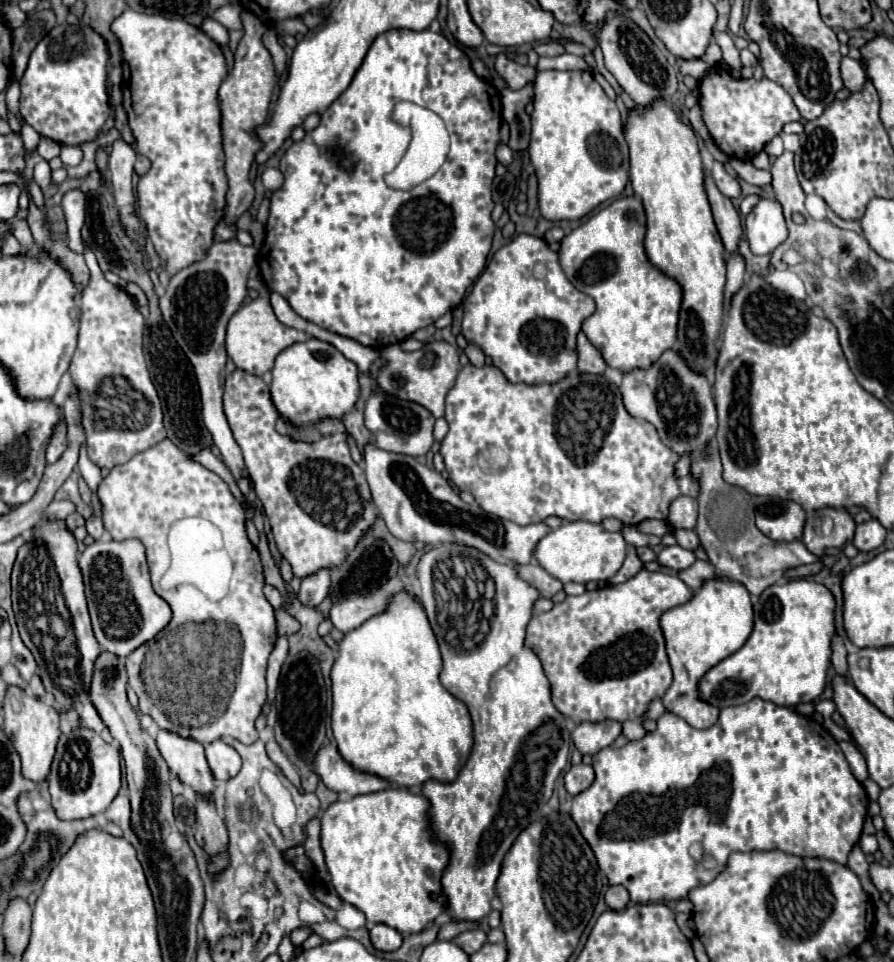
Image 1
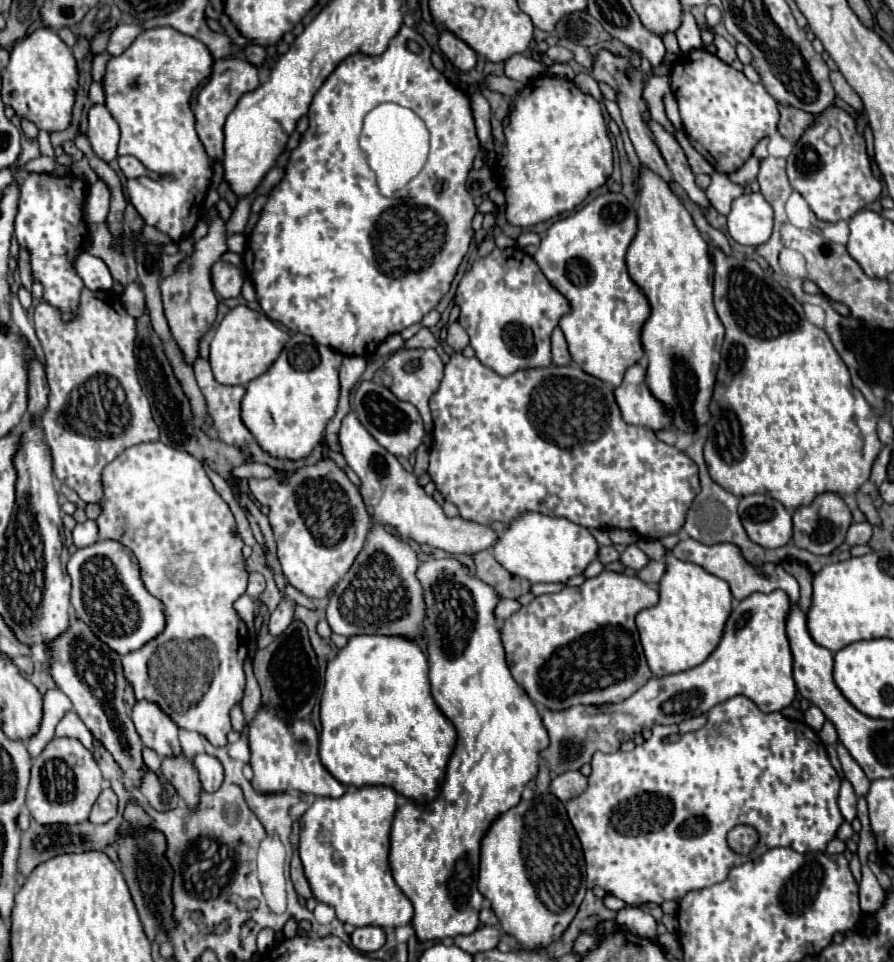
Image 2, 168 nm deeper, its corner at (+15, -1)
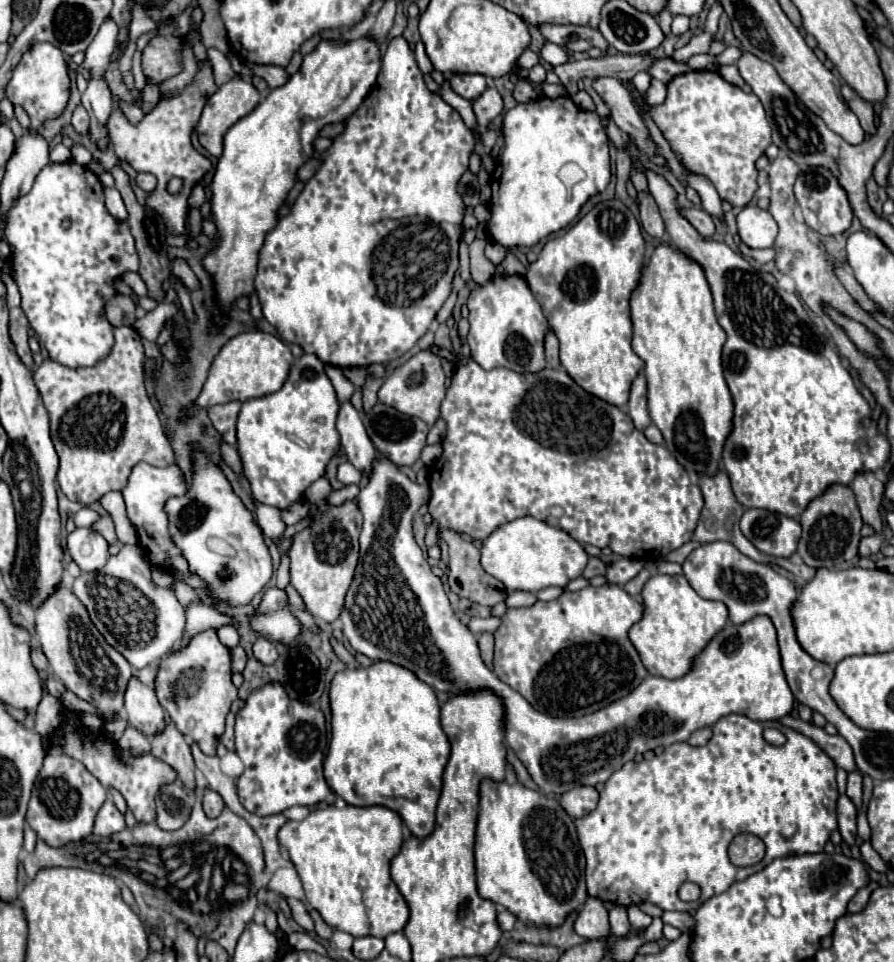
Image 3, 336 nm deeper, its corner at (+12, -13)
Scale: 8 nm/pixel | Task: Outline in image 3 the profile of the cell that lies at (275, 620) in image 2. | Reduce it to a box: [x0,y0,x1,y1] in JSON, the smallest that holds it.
[252,640,278,666]

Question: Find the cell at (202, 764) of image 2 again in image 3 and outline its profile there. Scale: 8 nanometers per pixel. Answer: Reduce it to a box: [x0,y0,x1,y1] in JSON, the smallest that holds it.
[202,790,224,818]

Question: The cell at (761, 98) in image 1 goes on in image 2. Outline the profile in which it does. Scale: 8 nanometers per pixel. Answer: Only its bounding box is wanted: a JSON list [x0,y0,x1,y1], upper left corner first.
[671,48,779,174]

